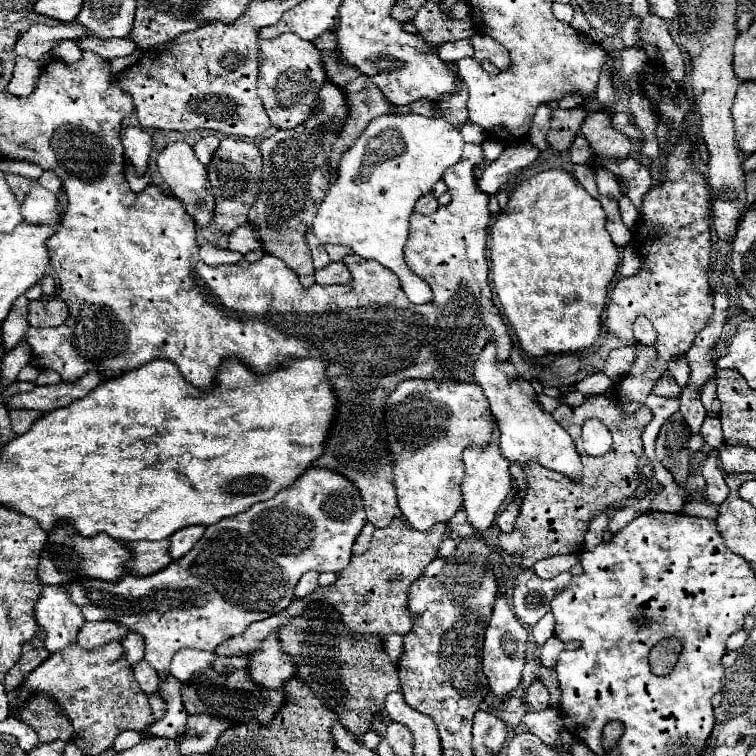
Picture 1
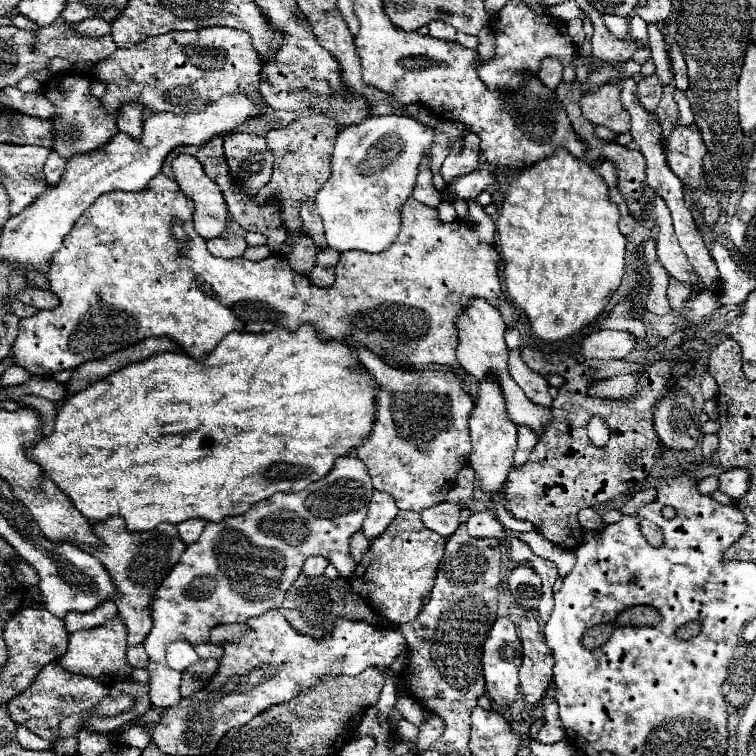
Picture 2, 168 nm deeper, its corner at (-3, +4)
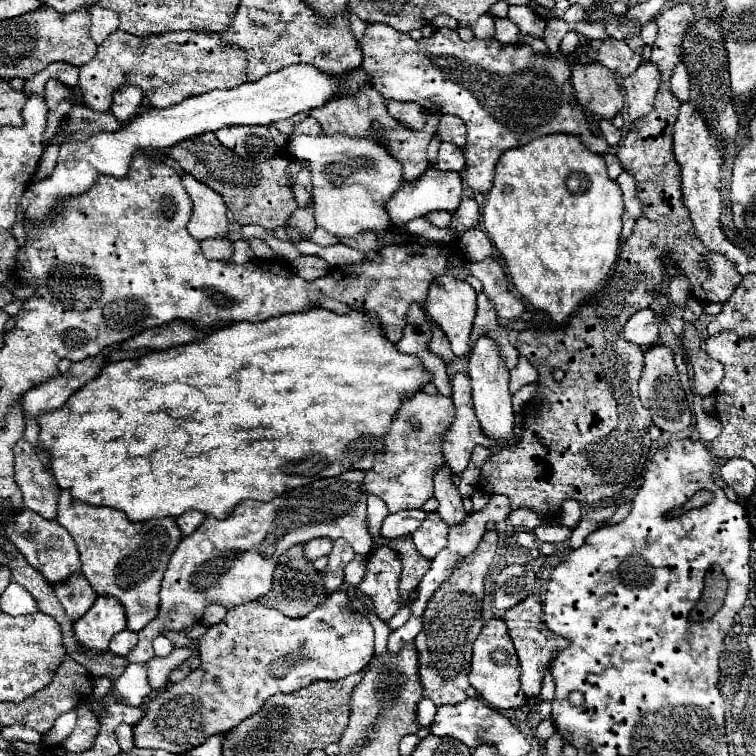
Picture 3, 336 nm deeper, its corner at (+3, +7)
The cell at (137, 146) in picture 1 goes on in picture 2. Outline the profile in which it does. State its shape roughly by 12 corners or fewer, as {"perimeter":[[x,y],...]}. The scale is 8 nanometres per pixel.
{"perimeter":[[141,102],[125,104],[117,128],[139,138],[143,126]]}

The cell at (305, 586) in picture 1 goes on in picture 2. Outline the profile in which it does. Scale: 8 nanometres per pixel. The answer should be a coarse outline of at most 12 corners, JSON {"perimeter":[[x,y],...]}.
{"perimeter":[[311,556],[303,564],[307,576],[321,576],[329,560]]}

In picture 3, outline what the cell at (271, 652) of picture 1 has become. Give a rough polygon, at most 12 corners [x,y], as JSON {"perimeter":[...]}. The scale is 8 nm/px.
{"perimeter":[[345,591],[289,619],[255,603],[199,639],[135,745],[185,753],[277,693],[339,681],[375,631]]}

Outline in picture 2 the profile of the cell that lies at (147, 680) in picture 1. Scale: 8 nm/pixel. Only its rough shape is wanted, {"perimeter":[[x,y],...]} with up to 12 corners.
{"perimeter":[[143,644],[127,648],[127,660],[135,668],[147,668]]}

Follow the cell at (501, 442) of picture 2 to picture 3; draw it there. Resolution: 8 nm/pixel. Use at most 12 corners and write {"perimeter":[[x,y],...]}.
{"perimeter":[[489,337],[469,355],[473,409],[505,447],[513,433],[509,369]]}

